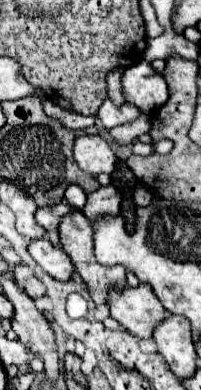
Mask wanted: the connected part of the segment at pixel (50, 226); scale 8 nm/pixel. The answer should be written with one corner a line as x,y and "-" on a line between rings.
60,201
58,205
50,205
50,207
42,207
36,211
36,221
38,225
42,225
48,233
48,239
52,241
52,245
60,245
58,239
58,225
62,221
64,215
68,215
72,211
72,207
66,201

